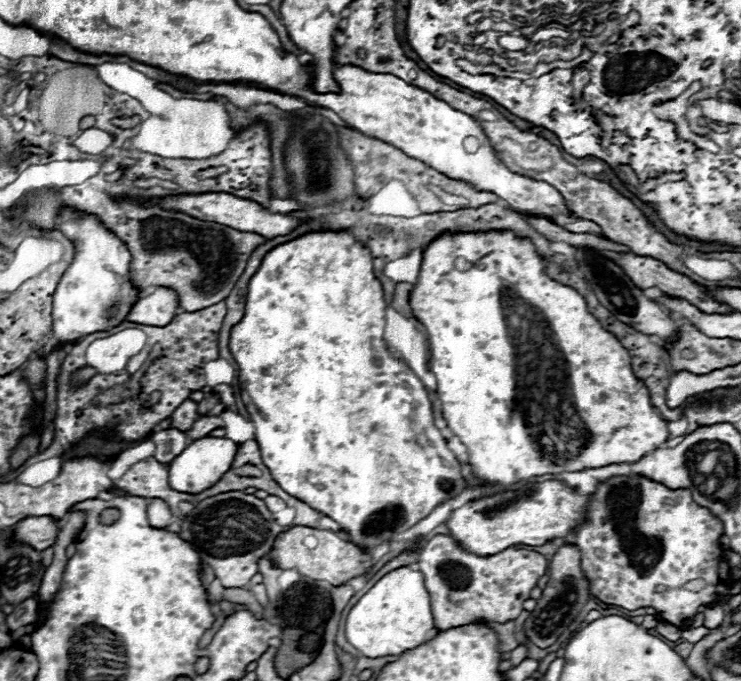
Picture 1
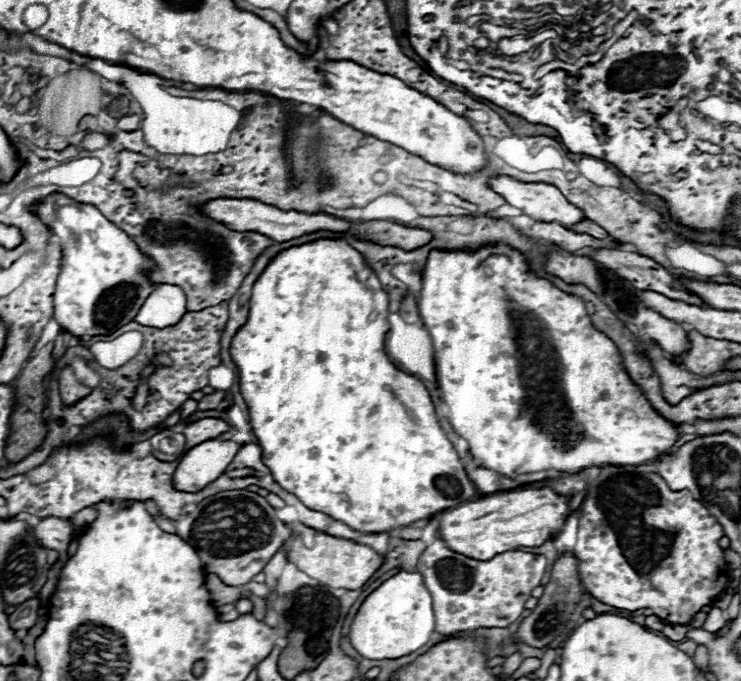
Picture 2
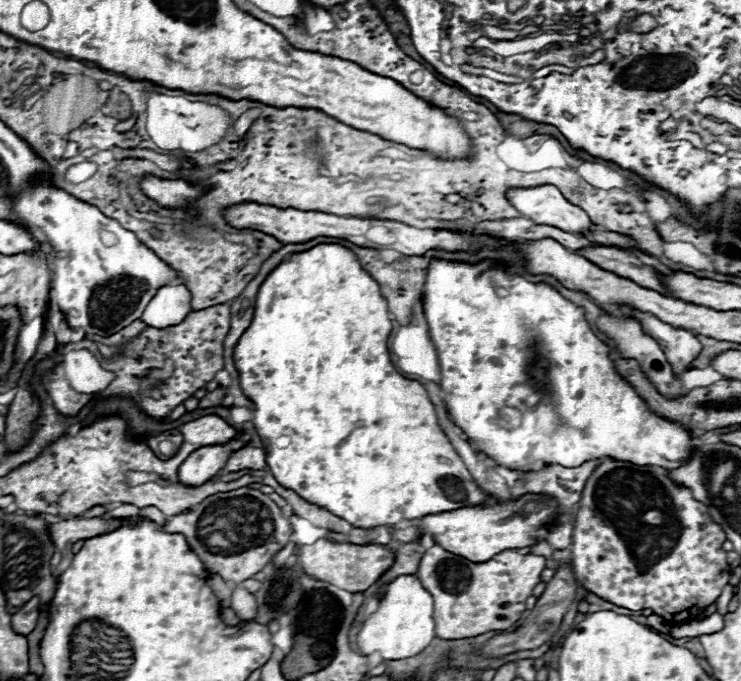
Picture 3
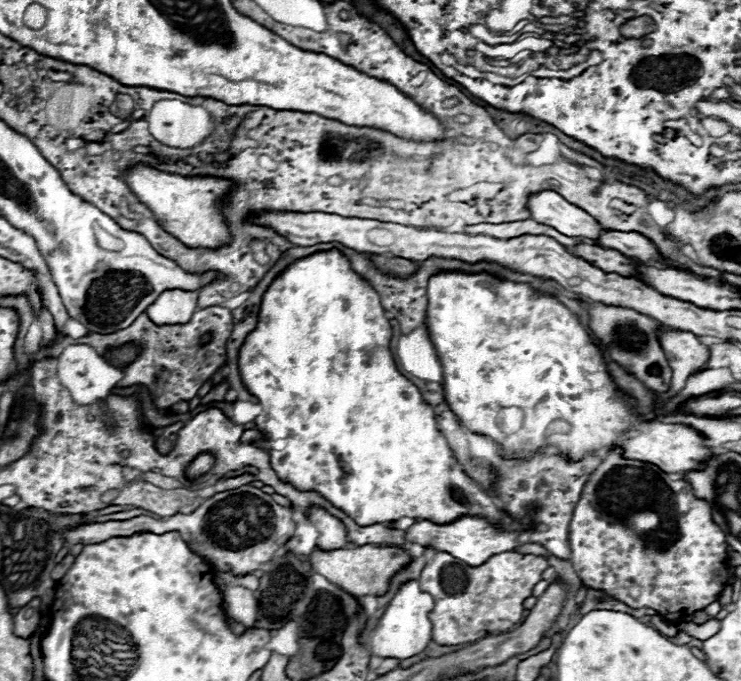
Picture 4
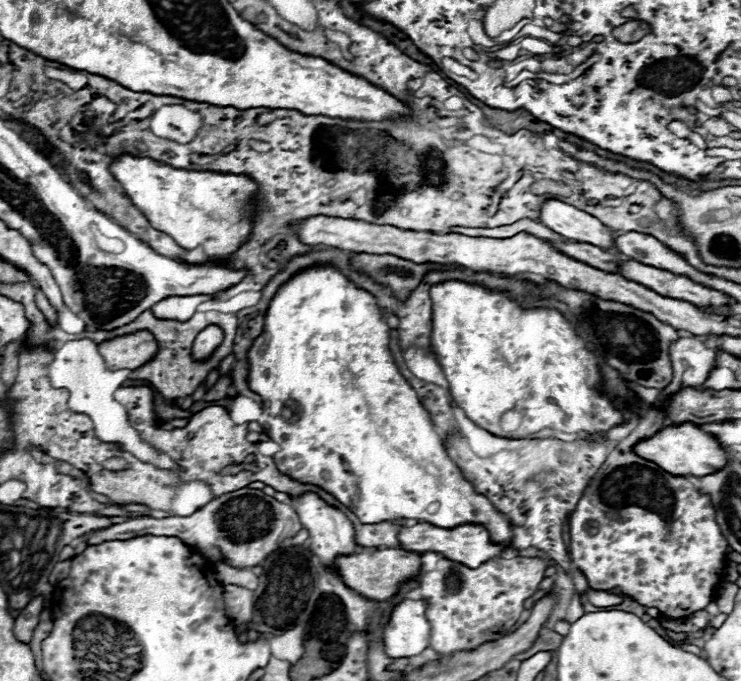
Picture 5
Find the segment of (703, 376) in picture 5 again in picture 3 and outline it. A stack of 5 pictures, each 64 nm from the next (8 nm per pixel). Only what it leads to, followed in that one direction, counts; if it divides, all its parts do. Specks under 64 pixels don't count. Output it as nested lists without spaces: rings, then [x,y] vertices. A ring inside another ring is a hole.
[[[620,308],[620,314],[630,314],[636,316],[642,322],[642,328],[646,334],[650,334],[652,338],[658,340],[660,348],[666,354],[666,360],[670,362],[670,366],[674,368],[676,376],[682,376],[686,370],[692,368],[692,362],[698,358],[698,354],[702,352],[702,344],[698,342],[698,338],[690,332],[690,330],[682,330],[682,328],[674,328],[670,324],[660,322],[656,316],[646,314],[646,312],[638,312],[632,308]]]

